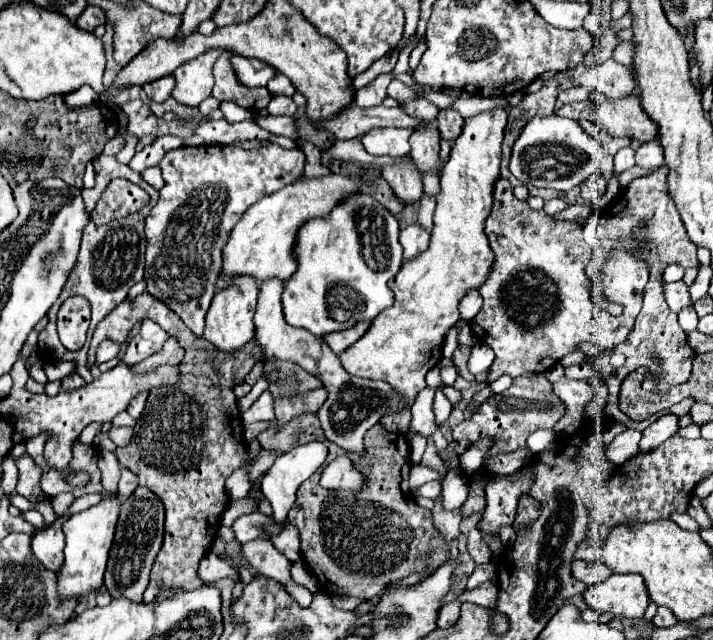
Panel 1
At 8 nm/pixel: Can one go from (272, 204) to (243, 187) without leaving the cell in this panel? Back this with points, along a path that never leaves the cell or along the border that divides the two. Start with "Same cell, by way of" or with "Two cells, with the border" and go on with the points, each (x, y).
Two cells, with the border (227, 241), (231, 234), (231, 229), (240, 221), (240, 218), (251, 205), (260, 201), (263, 197), (276, 193), (279, 189), (301, 179)

